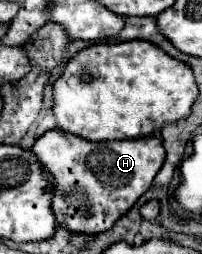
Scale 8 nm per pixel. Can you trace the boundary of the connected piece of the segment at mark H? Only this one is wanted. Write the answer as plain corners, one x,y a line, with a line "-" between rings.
58,128
42,134
30,150
40,156
40,164
54,178
52,210
56,224
74,234
88,236
110,230
118,218
126,216
136,200
152,186
166,158
162,140
156,136
120,142
88,142

